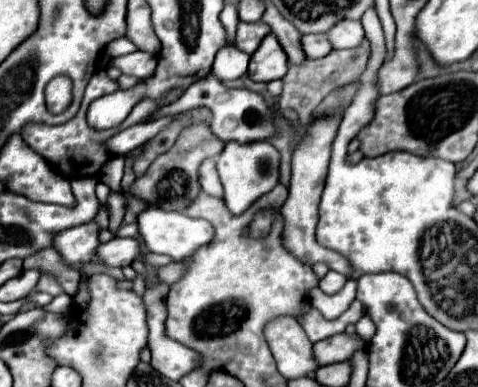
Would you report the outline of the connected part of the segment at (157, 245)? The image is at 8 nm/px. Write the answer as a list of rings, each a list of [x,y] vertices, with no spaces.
[[[150,206],[148,210],[144,210],[138,216],[138,226],[140,226],[140,234],[142,234],[148,250],[154,254],[166,254],[174,262],[190,258],[200,246],[208,244],[214,238],[214,228],[210,222],[206,222],[202,218],[190,218],[182,212],[166,212],[156,206]]]

